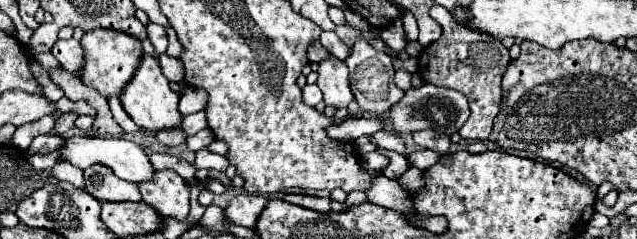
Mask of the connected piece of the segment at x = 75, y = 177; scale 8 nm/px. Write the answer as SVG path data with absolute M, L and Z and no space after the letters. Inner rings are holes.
M57 162L51 169L51 172L53 176L55 176L55 178L57 178L59 181L69 182L75 187L86 191L85 179L83 176L84 172L81 169L74 167L69 162Z

